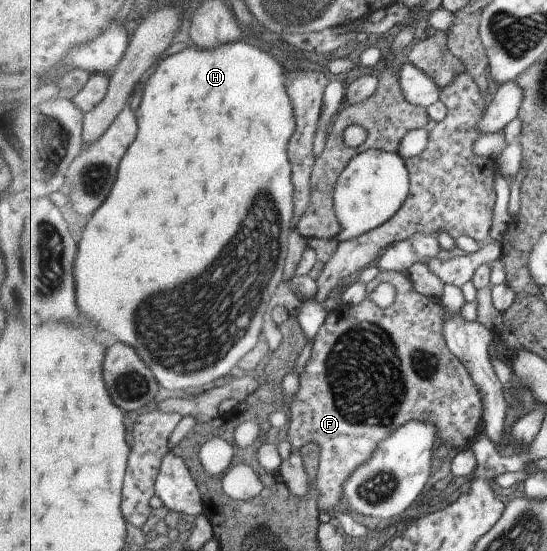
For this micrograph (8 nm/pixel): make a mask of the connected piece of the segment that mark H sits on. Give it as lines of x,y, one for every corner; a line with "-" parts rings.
244,39
233,42
225,46
213,50
201,50
196,45
189,43
188,47
183,51
168,55
166,58
159,62
156,70
149,75
141,91
141,100
136,108
135,114
137,121
139,122
139,135
136,138
134,144
128,149
127,155
123,157
121,161
119,172
112,188
110,195
107,197
108,201
105,201
89,218
83,231
83,238
80,240
78,246
78,253
75,259
75,288
77,295
77,304
80,311
82,311
87,317
88,321
92,321
92,326
100,331
108,331
112,335
116,335
118,339
122,339
124,343
136,347
136,351
140,353
140,357
144,357
144,361
148,361
148,367
152,369
152,373
156,373
156,379
160,383
162,389
170,390
174,392
182,392
185,389
194,389
194,387
204,387
208,383
214,383
221,377
226,377
232,373
234,367
238,367
238,363
258,345
260,337
262,337
264,329
264,315
266,315
266,309
268,309
268,303
276,291
276,287
280,285
282,276
286,275
286,260
289,251
289,233
292,228
293,217
295,216
295,185
294,185
294,169
290,167
290,161
288,161
288,153
286,153
286,147
288,147
288,141
290,137
295,135
296,119
294,119
294,107
292,107
292,101
290,101
290,95
287,92
287,71
284,67
268,53
260,45
250,45
250,43
244,43

